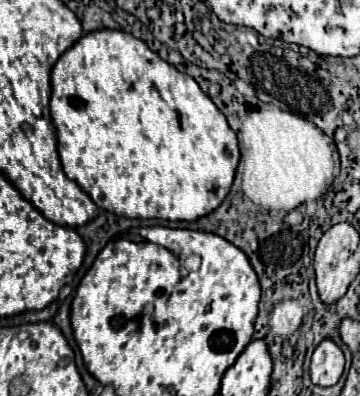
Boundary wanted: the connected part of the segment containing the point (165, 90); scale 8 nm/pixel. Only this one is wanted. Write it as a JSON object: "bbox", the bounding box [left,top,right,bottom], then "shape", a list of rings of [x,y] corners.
{"bbox":[51,29,239,221],"shape":[[[101,29],[83,35],[71,49],[67,49],[51,71],[51,121],[57,131],[57,151],[63,165],[63,171],[69,179],[73,179],[99,209],[105,209],[115,215],[123,215],[129,219],[165,219],[165,221],[197,221],[211,211],[215,211],[223,199],[229,195],[231,185],[235,181],[235,171],[239,165],[239,145],[233,129],[227,125],[225,115],[219,107],[201,91],[193,77],[179,73],[173,65],[163,61],[157,53],[153,53],[141,39],[133,37],[125,31]]]}

